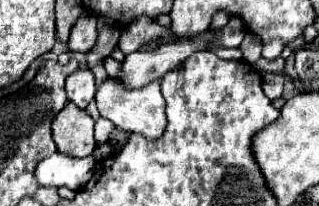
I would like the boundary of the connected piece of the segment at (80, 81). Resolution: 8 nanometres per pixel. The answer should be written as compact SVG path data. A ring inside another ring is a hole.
M79 69L73 75L67 77L65 91L69 101L73 101L77 107L85 109L93 97L95 97L95 77L89 69Z

